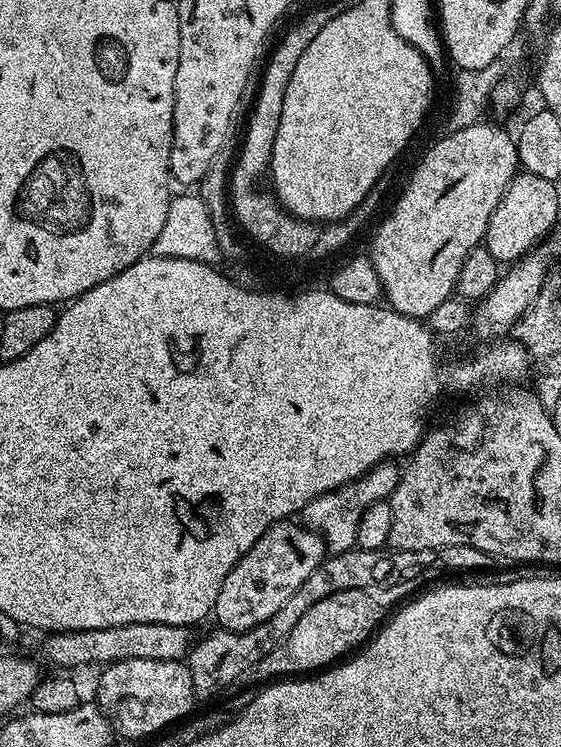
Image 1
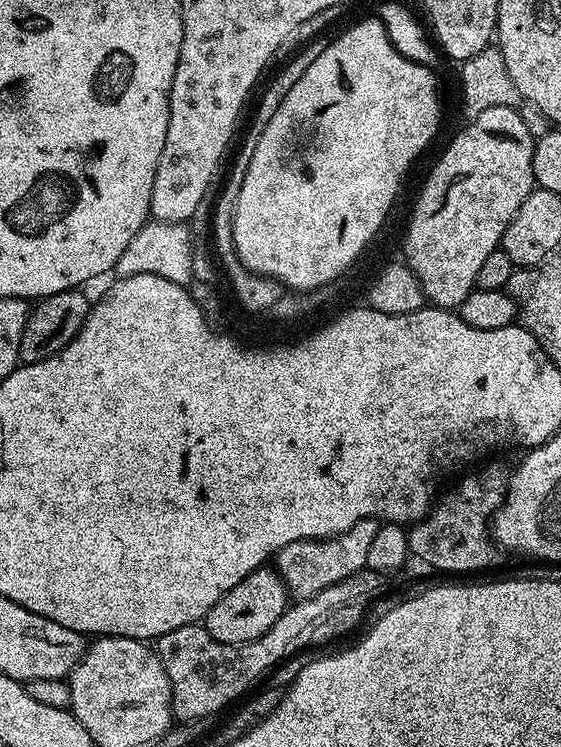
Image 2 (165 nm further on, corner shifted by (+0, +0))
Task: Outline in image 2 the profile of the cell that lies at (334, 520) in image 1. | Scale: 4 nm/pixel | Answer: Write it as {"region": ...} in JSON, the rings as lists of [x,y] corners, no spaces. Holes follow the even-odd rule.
{"region":[[[359,520],[350,526],[350,530],[330,536],[327,540],[299,540],[290,542],[290,546],[282,546],[282,550],[274,557],[274,567],[284,580],[284,587],[297,601],[302,601],[310,600],[322,590],[344,580],[351,580],[368,568],[366,554],[370,554],[370,545],[380,526],[379,520]]]}

